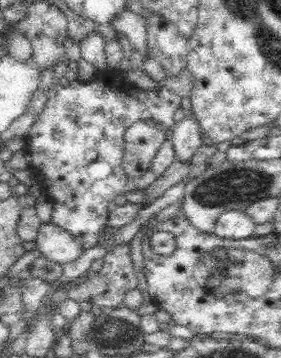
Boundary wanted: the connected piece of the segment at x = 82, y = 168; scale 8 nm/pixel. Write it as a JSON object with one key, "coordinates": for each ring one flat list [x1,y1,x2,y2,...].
{"coordinates":[[90,79,87,81,58,81,46,89,46,102,40,115,32,122,28,131,28,138,24,145,24,150,30,155,30,171,34,171,39,192,45,193,46,197,52,201,52,215,50,221,65,229,72,235,80,250,92,249,96,247,103,237,105,223,108,215,108,203,113,201,118,195,129,191,140,191,146,189,153,181,156,181,175,161,175,151,173,143,168,136,159,147,157,157,152,162,150,171,146,171,140,177,126,177,121,168,121,157,123,154,123,143,126,141,126,131,134,123,140,120,154,120,163,131,170,132,175,126,174,116,181,108,182,99,171,90,142,89,132,87,132,84,124,83,124,95,122,87,110,87,100,79]]}

